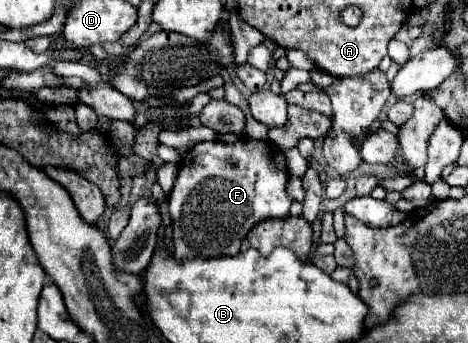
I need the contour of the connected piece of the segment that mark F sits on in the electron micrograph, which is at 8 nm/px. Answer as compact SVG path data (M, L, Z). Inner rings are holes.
M244 137L238 143L204 141L194 145L180 163L178 179L170 191L170 217L174 223L174 255L182 257L218 257L240 253L240 243L246 233L262 219L282 219L288 215L292 197L286 193L288 185L288 165L286 157L278 147L268 141L258 141ZM234 157L238 163L230 165L226 159Z

